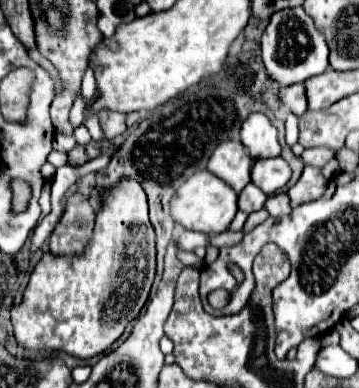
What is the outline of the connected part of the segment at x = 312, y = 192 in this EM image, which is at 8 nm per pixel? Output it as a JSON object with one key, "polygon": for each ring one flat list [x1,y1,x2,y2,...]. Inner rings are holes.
{"polygon":[[309,165,303,169,303,175,299,181,287,191,291,197,291,207,297,207,301,203,319,199,327,189,327,179,323,177,321,169,311,169]]}

